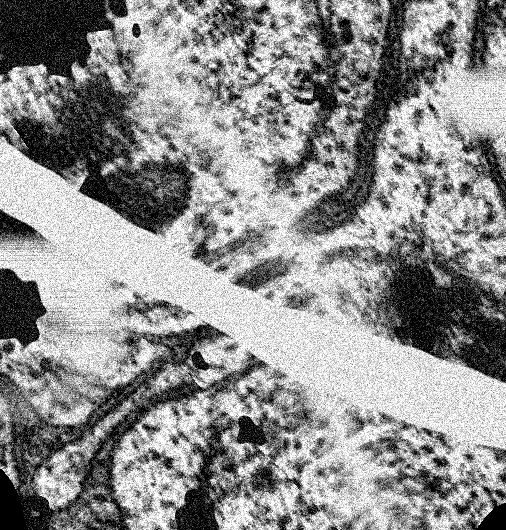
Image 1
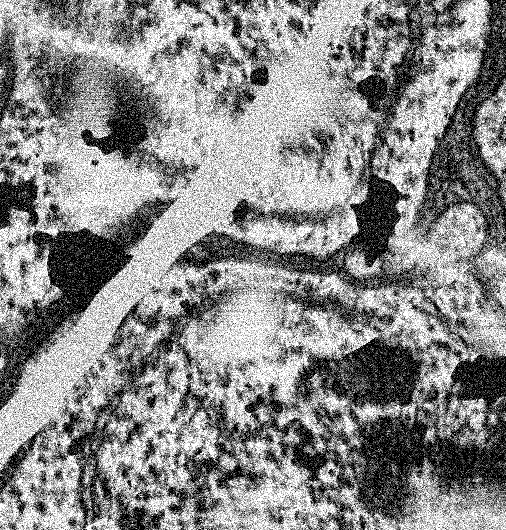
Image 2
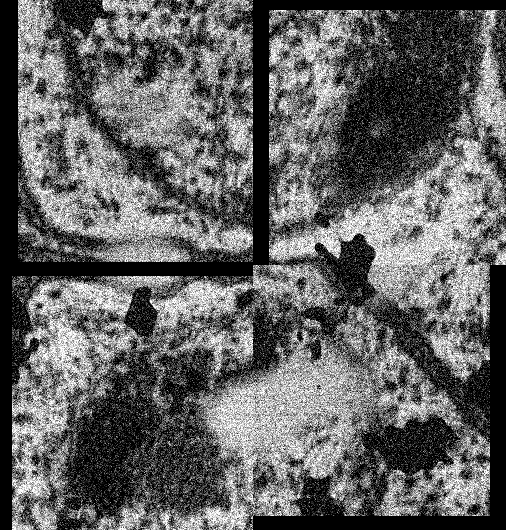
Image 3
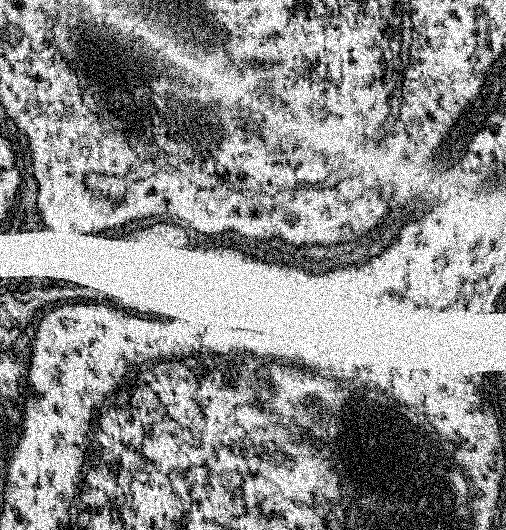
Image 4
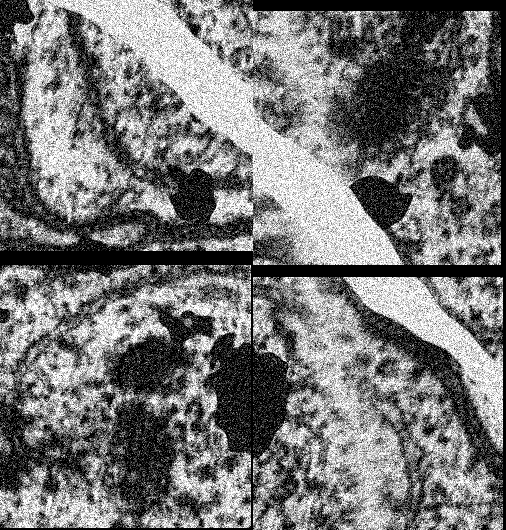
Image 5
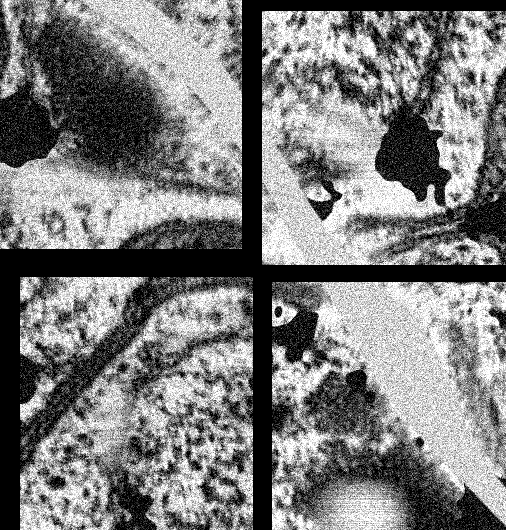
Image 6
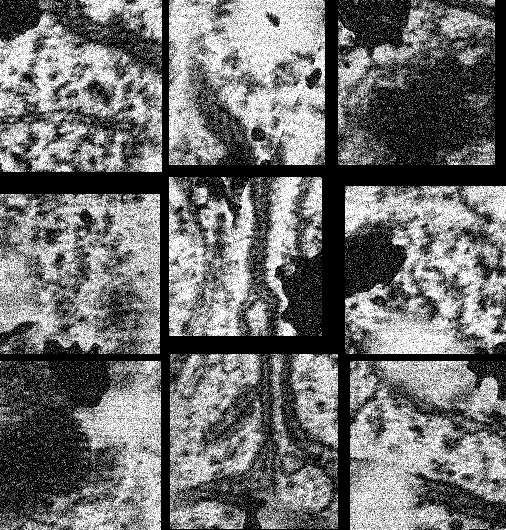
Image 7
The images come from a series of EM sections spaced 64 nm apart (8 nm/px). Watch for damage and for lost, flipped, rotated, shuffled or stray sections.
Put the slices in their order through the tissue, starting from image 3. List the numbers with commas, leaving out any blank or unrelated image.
3, 4, 6, 7, 1, 2, 5

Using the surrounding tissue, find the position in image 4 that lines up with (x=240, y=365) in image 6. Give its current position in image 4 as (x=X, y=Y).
(x=292, y=167)

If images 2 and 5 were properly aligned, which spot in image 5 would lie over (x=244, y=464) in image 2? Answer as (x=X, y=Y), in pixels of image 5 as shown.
(x=284, y=477)

